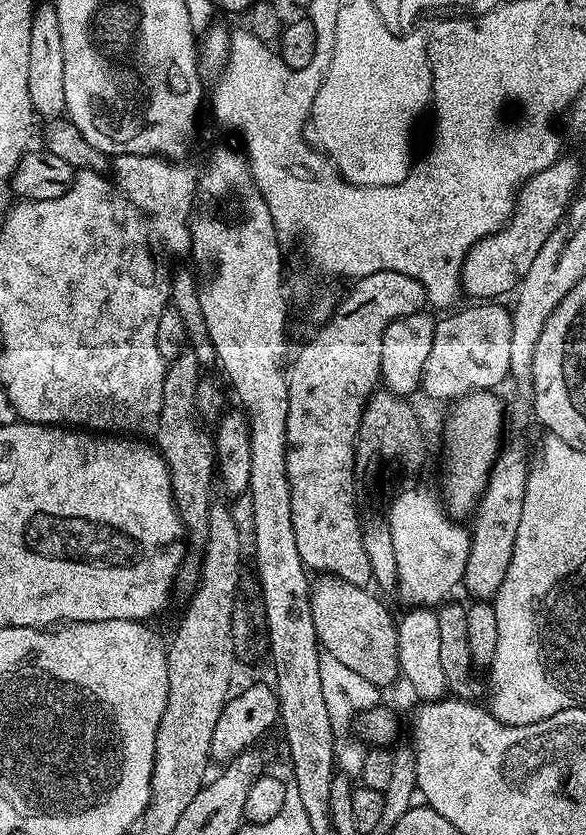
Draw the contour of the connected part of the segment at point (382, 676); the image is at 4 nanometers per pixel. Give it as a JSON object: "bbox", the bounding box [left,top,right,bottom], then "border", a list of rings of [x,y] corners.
{"bbox":[310,574,401,690],"border":[[[320,574],[311,581],[312,601],[310,610],[314,614],[314,630],[320,639],[320,646],[323,651],[330,653],[342,666],[347,666],[350,670],[355,670],[366,678],[374,687],[387,690],[395,682],[396,676],[401,675],[400,659],[398,658],[398,638],[396,637],[397,621],[392,620],[388,613],[388,608],[376,596],[368,593],[367,587],[351,584],[337,576]]]}

